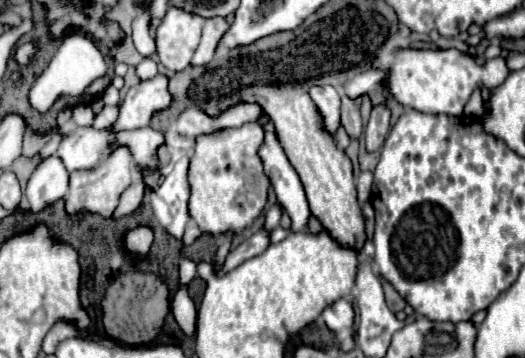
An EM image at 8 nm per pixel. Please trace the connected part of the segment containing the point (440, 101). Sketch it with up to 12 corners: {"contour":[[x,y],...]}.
{"contour":[[398,48],[386,88],[402,106],[460,116],[508,76],[456,50]]}

